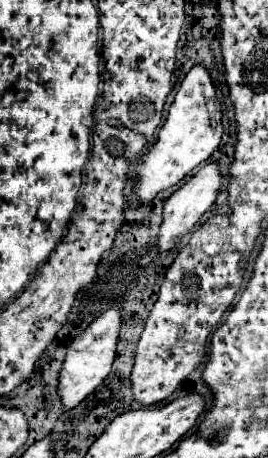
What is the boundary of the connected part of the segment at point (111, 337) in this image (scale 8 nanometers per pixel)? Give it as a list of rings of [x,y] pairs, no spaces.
[[[115,306],[115,308],[107,310],[103,316],[99,316],[93,324],[89,324],[89,328],[83,330],[69,344],[67,356],[65,356],[61,372],[59,372],[59,386],[57,386],[57,394],[61,398],[63,410],[77,408],[111,372],[111,364],[115,360],[119,326],[121,326],[121,310]]]

